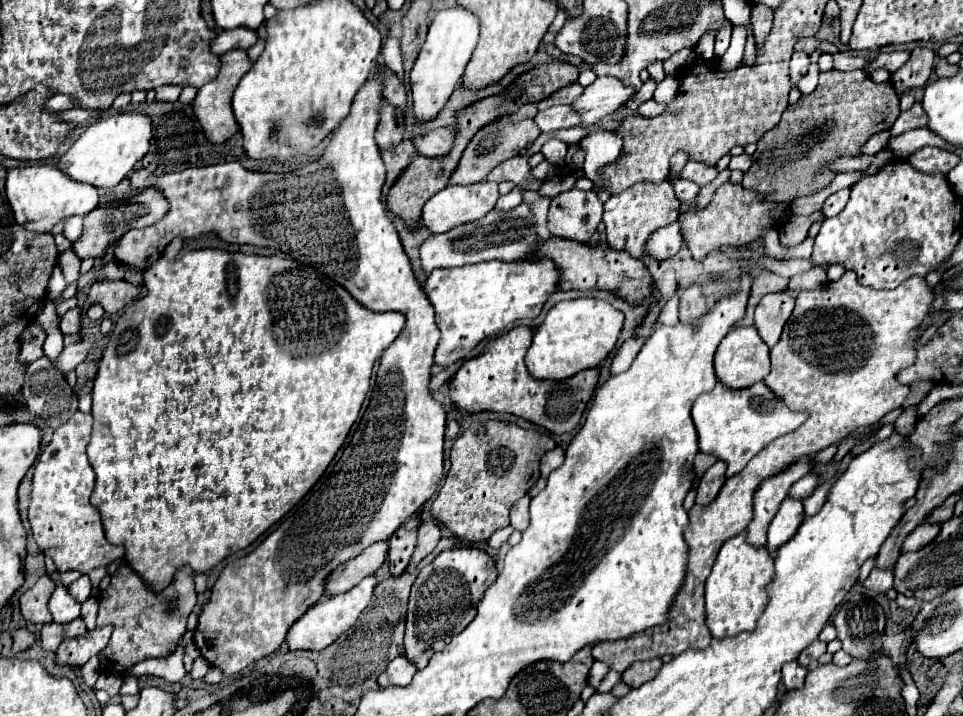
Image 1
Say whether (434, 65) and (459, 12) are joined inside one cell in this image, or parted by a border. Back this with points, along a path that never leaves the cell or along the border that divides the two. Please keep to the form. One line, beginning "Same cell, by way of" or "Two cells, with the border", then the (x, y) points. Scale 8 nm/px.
Same cell, by way of (453, 41)

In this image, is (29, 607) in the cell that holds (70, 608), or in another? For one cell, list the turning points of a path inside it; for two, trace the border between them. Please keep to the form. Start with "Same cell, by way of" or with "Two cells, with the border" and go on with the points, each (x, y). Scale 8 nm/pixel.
Two cells, with the border (53, 621), (52, 615), (48, 610), (48, 600), (49, 597), (52, 595), (53, 589), (56, 589), (56, 585)

